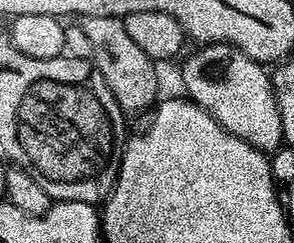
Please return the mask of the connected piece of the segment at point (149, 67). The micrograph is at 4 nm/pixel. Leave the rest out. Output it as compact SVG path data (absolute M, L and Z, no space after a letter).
M88 17L81 19L80 26L90 43L92 63L102 73L107 87L114 93L120 110L131 111L149 110L157 100L156 71L154 61L136 41L131 40L123 20L114 17Z

